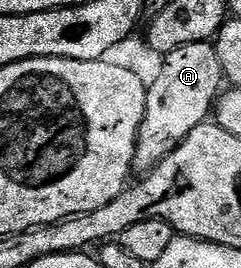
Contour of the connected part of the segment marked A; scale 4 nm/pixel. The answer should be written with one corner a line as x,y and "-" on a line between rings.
191,42
187,46
179,46
179,50
168,53
164,57
161,69
157,77
147,84
145,94
145,109
143,110
143,122
139,126
137,145
135,146
135,158
133,159
134,169
138,173
150,172
171,150
175,150
195,130
195,126
206,123
210,119
211,109
216,105
222,91
225,75
219,66
219,54
213,49
209,42

